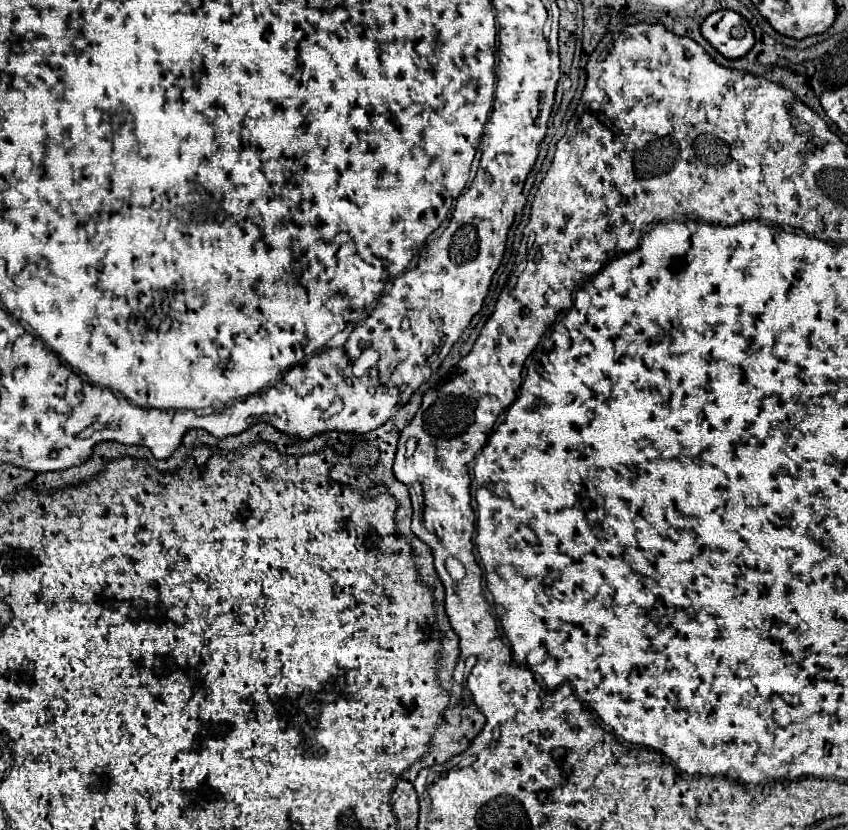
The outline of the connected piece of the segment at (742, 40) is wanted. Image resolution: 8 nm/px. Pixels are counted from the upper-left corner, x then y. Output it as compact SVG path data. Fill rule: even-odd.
M717 10L709 14L701 32L727 58L741 58L755 44L751 24L733 10Z

